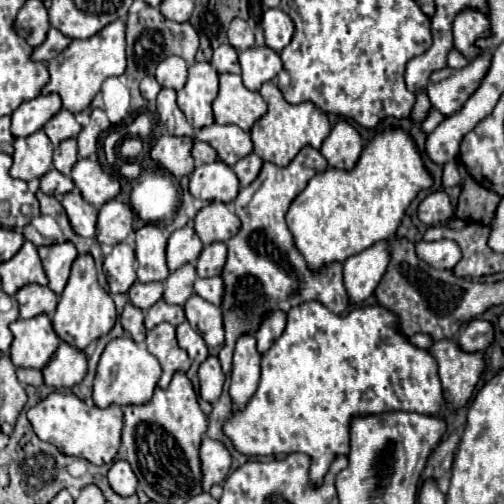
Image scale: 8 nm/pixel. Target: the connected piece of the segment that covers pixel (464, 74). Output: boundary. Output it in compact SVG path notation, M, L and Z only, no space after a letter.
M482 53L460 71L450 67L436 71L428 83L428 97L432 107L442 115L458 111L464 105L464 101L478 89L482 77L490 67L490 59L490 53Z

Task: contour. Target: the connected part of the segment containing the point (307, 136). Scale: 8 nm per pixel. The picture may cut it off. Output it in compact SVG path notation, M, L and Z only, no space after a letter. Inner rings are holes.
M274 81L264 83L260 89L260 95L264 97L264 101L268 105L268 113L262 119L258 119L254 123L254 127L250 129L254 153L260 159L270 161L278 167L286 167L298 155L300 149L304 149L304 147L320 149L320 145L324 143L324 137L328 137L328 133L332 131L328 115L322 109L318 109L312 103L302 103L302 105L286 103L286 99L282 97L282 93Z

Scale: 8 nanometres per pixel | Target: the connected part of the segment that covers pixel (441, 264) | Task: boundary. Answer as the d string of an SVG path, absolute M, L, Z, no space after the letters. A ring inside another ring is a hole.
M448 239L434 241L434 243L420 241L416 243L416 253L422 261L426 261L436 269L452 269L462 259L458 245Z

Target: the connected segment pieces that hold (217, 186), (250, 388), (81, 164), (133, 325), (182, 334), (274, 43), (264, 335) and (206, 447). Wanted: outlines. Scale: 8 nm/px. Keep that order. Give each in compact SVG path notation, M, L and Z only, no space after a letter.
M222 161L198 165L190 175L190 193L196 199L234 201L234 197L238 195L238 189L240 189L238 177Z
M244 335L236 341L234 363L232 363L232 381L230 397L234 409L244 409L250 397L258 389L260 381L260 353L256 351L254 335Z
M94 157L80 159L72 167L70 177L72 177L74 185L80 189L82 197L96 207L102 207L106 201L114 199L120 191L118 179L114 175L106 173Z
M126 303L122 315L120 315L120 323L124 327L124 331L136 341L142 343L146 339L146 327L144 327L144 313L134 307L132 303Z
M188 321L180 323L176 327L176 337L178 337L178 345L182 349L186 349L186 353L190 355L192 361L202 363L208 357L208 347L204 343L204 339L200 337L200 333L196 333Z
M268 9L262 19L262 29L266 37L266 45L280 53L294 35L294 23L282 9Z
M280 311L264 317L264 321L262 321L262 325L260 325L258 333L256 333L258 351L260 351L262 355L264 355L264 353L272 347L272 343L282 335L284 325L286 325L286 315L280 313Z
M210 437L202 439L200 445L200 459L202 459L202 485L208 491L214 483L224 483L230 467L232 455L222 441L214 441Z

